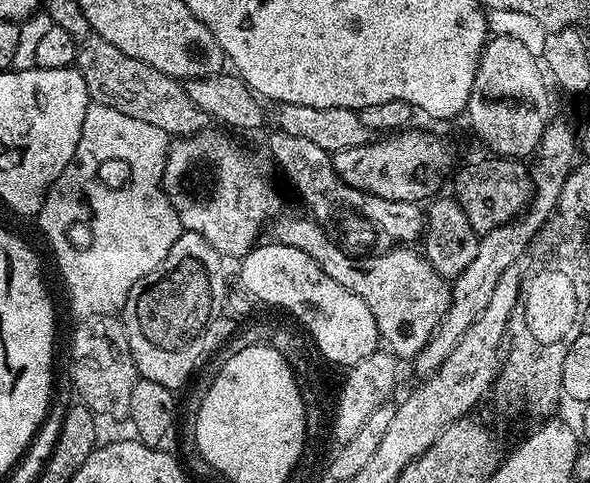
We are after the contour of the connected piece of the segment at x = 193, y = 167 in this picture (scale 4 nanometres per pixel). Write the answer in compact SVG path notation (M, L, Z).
M223 130L211 131L177 138L169 146L164 166L164 192L168 195L170 203L174 205L184 231L193 231L201 235L221 257L228 255L243 257L257 246L261 238L260 230L263 227L265 230L266 224L281 214L280 195L276 192L275 185L260 172L259 165L254 160L247 159L232 144L231 134Z

